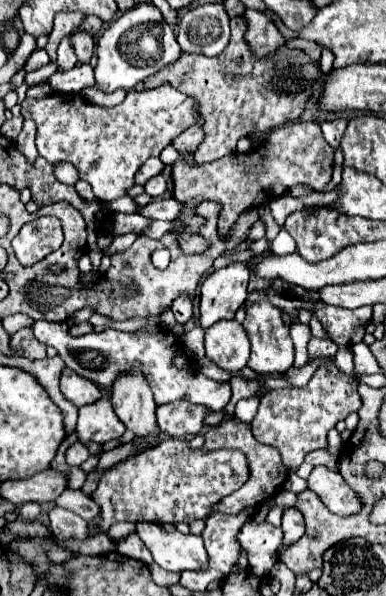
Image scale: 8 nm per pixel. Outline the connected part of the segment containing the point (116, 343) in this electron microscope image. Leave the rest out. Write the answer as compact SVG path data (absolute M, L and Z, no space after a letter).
M49 320L33 322L31 330L41 344L53 346L55 350L59 350L61 358L71 370L75 370L79 376L89 378L93 382L113 382L119 372L137 368L147 376L157 404L173 402L177 398L187 398L189 402L203 404L211 408L213 412L217 412L225 408L227 402L231 400L229 382L211 380L203 376L195 366L187 372L171 366L171 358L173 358L171 346L177 346L177 340L173 338L169 330L161 330L157 326L145 326L137 334L127 334L119 330L103 330L103 332L91 332L83 336L71 336L67 322L49 322Z

